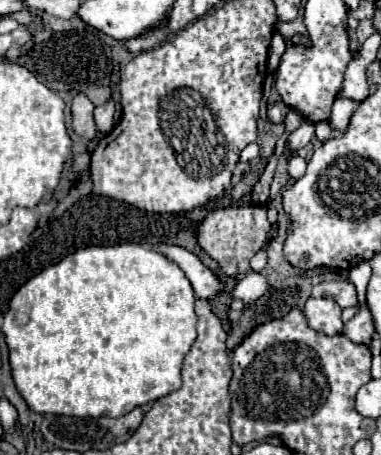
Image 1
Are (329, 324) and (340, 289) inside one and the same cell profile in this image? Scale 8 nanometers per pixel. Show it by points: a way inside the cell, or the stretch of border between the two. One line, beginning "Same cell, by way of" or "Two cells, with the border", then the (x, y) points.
Two cells, with the border (311, 297), (333, 298), (340, 305), (340, 308), (343, 309)

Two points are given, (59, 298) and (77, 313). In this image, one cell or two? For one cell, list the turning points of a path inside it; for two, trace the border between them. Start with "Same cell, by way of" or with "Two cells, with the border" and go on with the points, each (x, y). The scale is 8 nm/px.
Same cell, by way of (68, 305)

